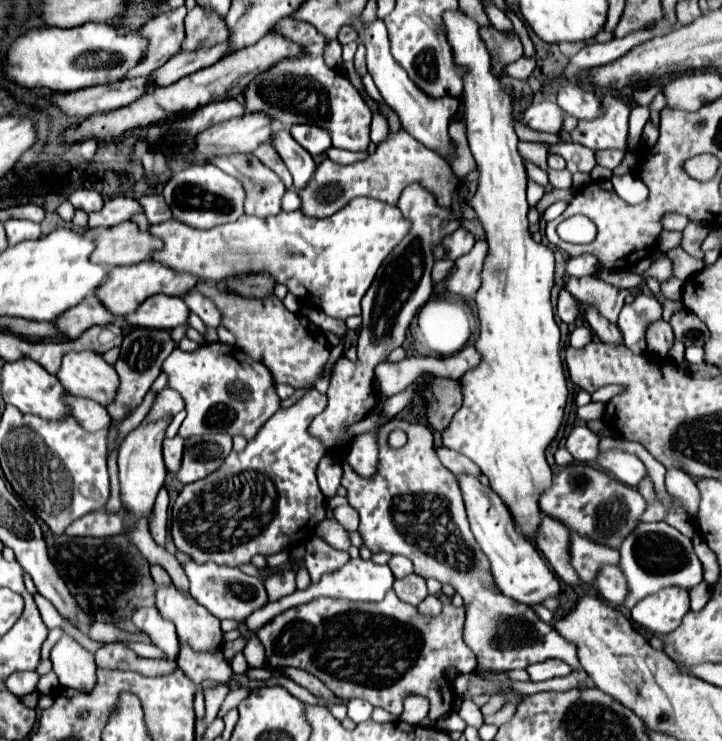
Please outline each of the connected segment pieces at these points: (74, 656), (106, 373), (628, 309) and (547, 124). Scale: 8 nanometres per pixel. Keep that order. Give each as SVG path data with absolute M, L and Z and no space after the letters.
M62 635L50 651L50 661L62 687L72 687L86 693L92 691L96 681L94 655L86 651L74 637Z
M70 351L64 355L56 377L70 395L88 397L100 405L108 405L118 389L114 367L94 351Z
M648 293L636 295L632 303L626 303L620 311L618 327L622 331L626 347L630 347L636 353L642 353L646 349L646 327L654 319L662 317L662 305Z
M550 97L534 99L524 109L520 121L524 125L528 125L530 129L546 131L546 133L556 133L558 135L560 127L562 127L562 109Z

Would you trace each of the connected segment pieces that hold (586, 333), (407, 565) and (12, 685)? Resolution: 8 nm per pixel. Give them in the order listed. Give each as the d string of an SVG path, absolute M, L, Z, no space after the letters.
M576 327L572 333L570 333L570 345L572 347L584 347L588 341L592 341L592 331L588 327Z
M394 555L388 565L390 565L390 569L392 569L392 573L394 573L396 579L404 579L404 577L408 577L408 575L414 571L412 561L408 561L408 559L402 557L402 555Z
M18 671L18 673L12 673L6 679L8 691L12 691L16 697L32 693L36 683L38 683L38 673L36 671Z

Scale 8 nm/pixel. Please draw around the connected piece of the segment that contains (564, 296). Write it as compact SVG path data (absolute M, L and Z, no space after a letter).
M560 289L556 311L558 311L558 317L560 317L564 323L568 323L568 325L570 325L570 323L576 319L576 315L578 315L576 299L574 299L566 289Z

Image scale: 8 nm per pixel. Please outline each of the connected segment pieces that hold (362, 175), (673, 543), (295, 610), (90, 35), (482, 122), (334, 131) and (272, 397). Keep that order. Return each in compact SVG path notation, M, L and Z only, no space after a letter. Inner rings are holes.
M400 129L400 131L390 131L386 139L378 143L376 151L364 161L352 163L352 165L338 165L330 159L324 159L318 165L314 179L298 195L302 199L304 215L330 217L358 195L396 205L402 189L412 183L420 183L426 191L430 191L440 207L450 207L458 179L452 177L450 165L444 159L440 159L440 155L436 155L434 151L424 147L420 141L412 139L412 135L408 135L404 129Z
M664 521L638 523L636 529L620 543L618 551L620 569L624 571L628 583L628 595L624 599L626 609L632 609L640 599L664 587L680 587L688 591L702 583L702 565L692 549L692 541Z
M394 591L386 595L380 603L356 603L346 599L312 599L306 605L292 607L274 619L270 619L262 629L258 629L258 639L266 649L266 669L278 667L298 667L314 677L318 677L336 697L352 699L360 697L370 701L374 707L382 707L392 715L400 715L404 707L404 699L408 695L422 695L430 701L430 719L436 721L438 717L452 711L452 691L450 681L446 679L446 665L444 657L450 657L450 665L454 665L460 673L472 673L476 669L476 655L464 643L464 607L454 607L452 601L444 601L440 615L420 615L416 607L402 603ZM384 657L408 657L406 663L398 665L396 669L384 669Z
M84 23L72 29L46 27L32 29L18 37L8 51L6 75L10 81L22 87L46 87L60 93L72 93L92 85L108 85L126 79L128 71L144 59L148 39L140 31L118 33L116 25L110 23Z
M452 9L442 15L448 43L452 47L454 63L464 69L464 89L462 89L462 121L466 125L466 137L470 153L476 161L480 173L478 189L466 203L478 213L488 241L488 257L482 271L482 287L476 293L478 317L480 317L480 337L476 347L482 355L482 363L462 377L464 403L454 415L452 423L442 431L444 447L458 451L472 459L482 473L490 479L490 487L502 497L502 501L512 511L518 531L532 539L540 525L538 495L552 481L552 469L546 463L544 451L548 443L556 437L566 399L568 385L560 359L560 329L554 321L554 311L550 305L550 289L554 285L554 255L548 247L534 243L528 233L528 201L526 201L526 169L522 157L516 149L518 137L512 125L512 97L504 91L500 77L492 71L492 55L486 43L480 39L480 25L466 11Z
M292 17L276 23L272 31L278 31L300 43L306 55L296 59L282 59L272 69L254 79L246 89L246 111L268 113L272 119L286 127L296 123L318 125L330 133L334 147L364 151L370 143L372 111L354 89L354 85L346 79L346 75L340 69L330 69L324 63L324 43L328 43L328 39L320 35L320 31L310 23L300 23Z
M208 343L192 353L172 351L162 371L168 375L168 387L178 391L186 403L186 419L180 425L180 437L230 433L244 435L248 441L280 409L270 371L234 345Z

